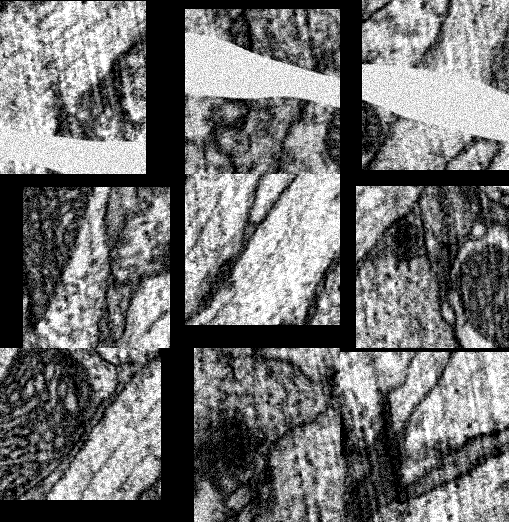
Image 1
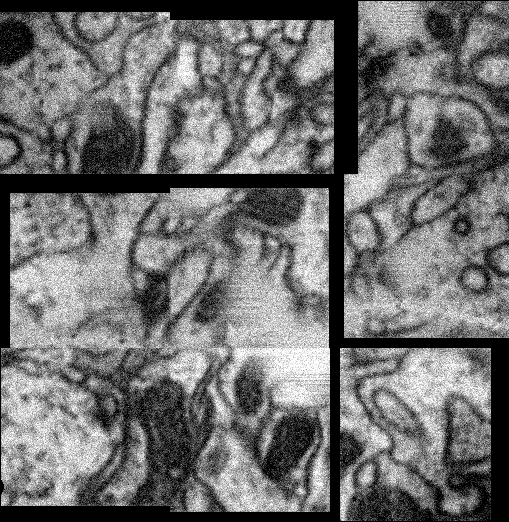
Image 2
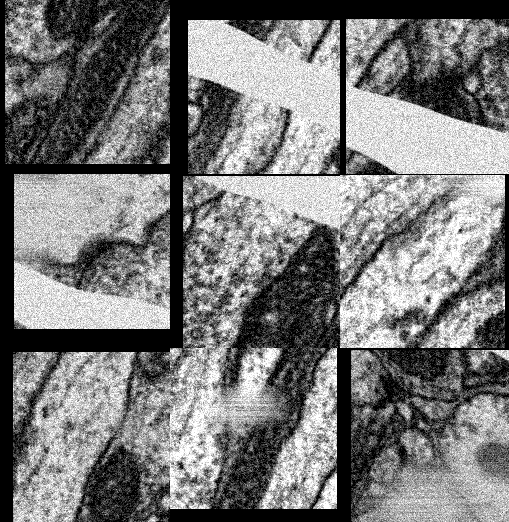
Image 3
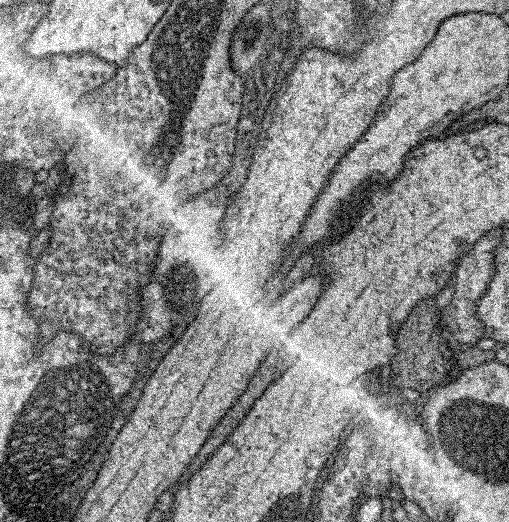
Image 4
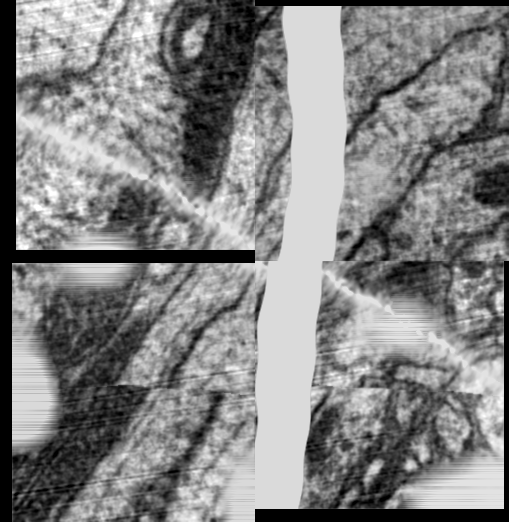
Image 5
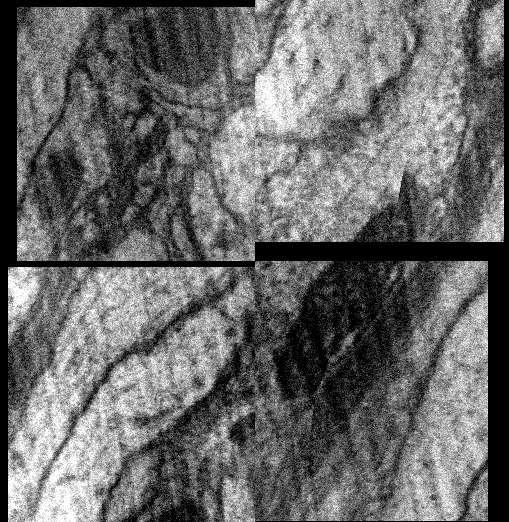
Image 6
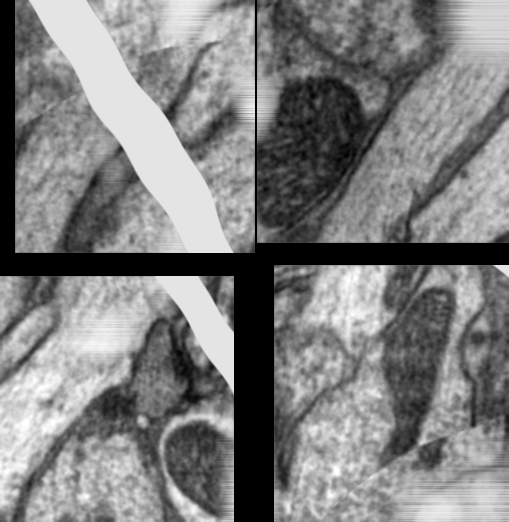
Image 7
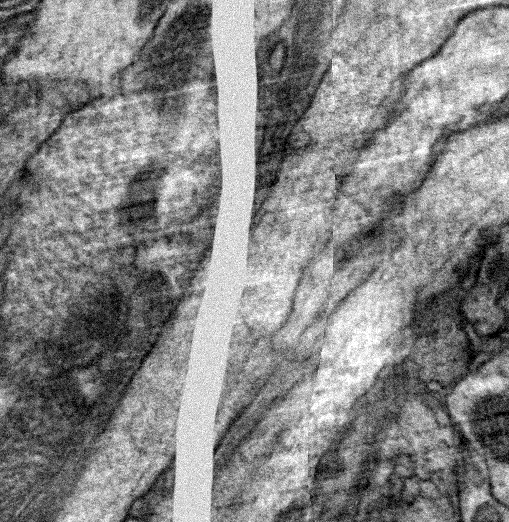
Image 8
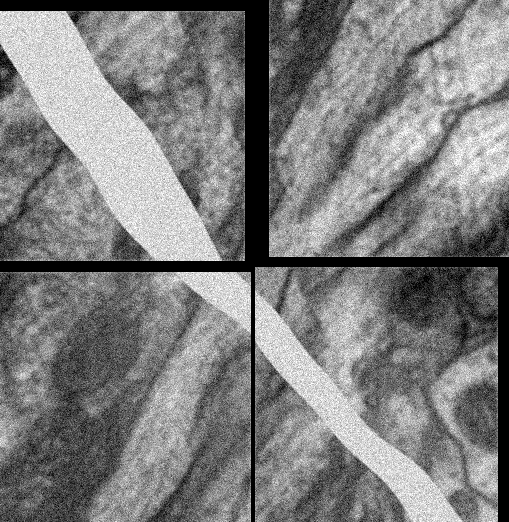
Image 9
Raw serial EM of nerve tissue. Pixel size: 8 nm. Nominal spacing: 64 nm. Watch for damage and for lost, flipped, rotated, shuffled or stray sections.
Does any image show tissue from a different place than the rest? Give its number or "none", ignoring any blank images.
2

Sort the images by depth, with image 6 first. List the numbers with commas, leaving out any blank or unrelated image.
6, 3, 5, 9, 8, 4, 7, 1

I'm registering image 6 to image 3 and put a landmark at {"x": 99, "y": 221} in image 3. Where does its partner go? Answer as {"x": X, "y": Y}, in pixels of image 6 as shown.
{"x": 318, "y": 89}

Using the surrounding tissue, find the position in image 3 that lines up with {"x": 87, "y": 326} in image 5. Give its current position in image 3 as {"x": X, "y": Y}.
{"x": 283, "y": 345}

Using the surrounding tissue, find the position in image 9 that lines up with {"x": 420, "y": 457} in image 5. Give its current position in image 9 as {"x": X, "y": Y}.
{"x": 367, "y": 497}

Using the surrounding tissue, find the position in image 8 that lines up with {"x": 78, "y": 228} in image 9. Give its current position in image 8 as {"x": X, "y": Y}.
{"x": 79, "y": 195}

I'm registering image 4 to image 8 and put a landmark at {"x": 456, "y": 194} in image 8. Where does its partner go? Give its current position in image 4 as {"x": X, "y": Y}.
{"x": 427, "y": 201}

